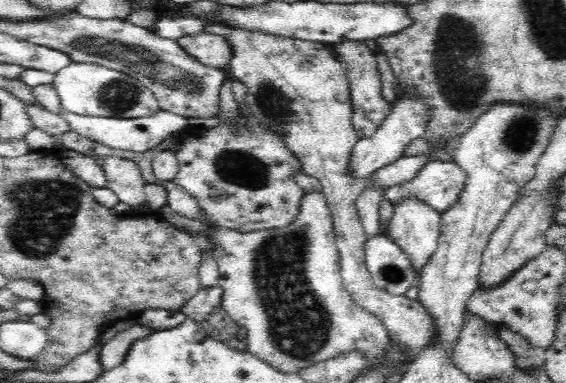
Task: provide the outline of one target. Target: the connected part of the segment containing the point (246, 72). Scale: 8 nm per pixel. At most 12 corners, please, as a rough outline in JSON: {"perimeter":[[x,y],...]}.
{"perimeter":[[211,21],[245,105],[316,178],[342,283],[406,364],[434,339],[419,299],[375,286],[349,169],[350,82],[322,42]]}

